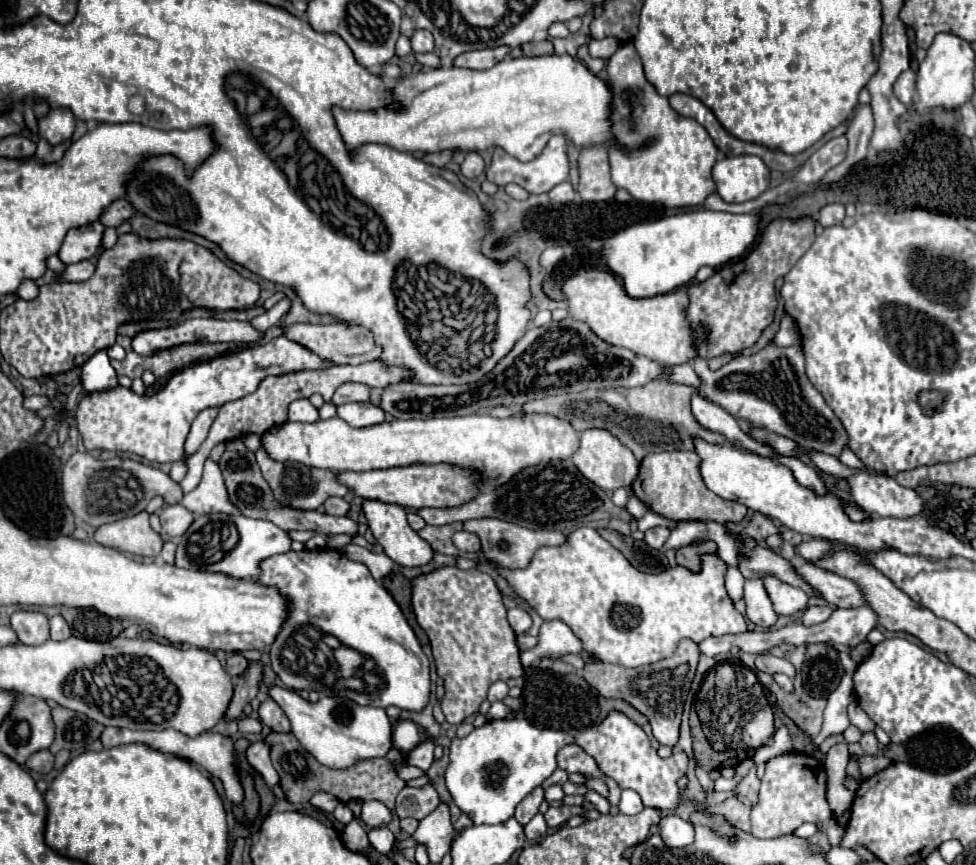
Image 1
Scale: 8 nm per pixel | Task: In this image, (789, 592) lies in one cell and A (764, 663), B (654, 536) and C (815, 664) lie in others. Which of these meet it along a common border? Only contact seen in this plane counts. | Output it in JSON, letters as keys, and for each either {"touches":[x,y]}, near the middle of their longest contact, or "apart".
{"A":"apart","B":"apart","C":"apart"}

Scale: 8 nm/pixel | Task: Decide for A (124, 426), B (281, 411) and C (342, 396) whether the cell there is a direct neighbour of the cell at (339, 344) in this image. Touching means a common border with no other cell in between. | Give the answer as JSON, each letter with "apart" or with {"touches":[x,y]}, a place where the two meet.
{"A":{"touches":[307,348]},"B":{"touches":[356,364]},"C":"apart"}

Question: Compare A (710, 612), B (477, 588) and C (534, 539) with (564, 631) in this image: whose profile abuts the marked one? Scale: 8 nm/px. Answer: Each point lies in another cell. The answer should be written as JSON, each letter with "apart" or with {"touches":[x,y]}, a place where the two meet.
{"A":{"touches":[569,628]},"B":{"touches":[520,660]},"C":"apart"}

